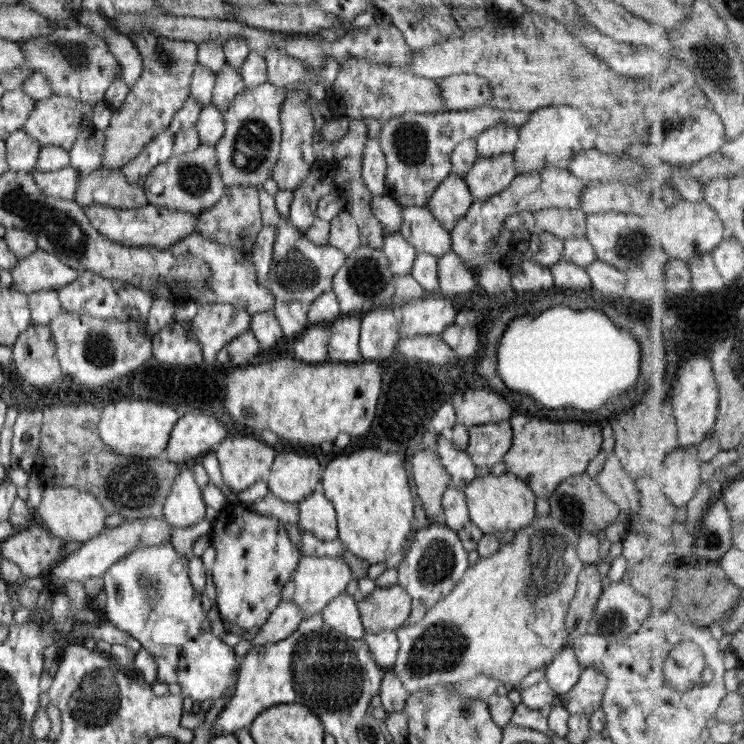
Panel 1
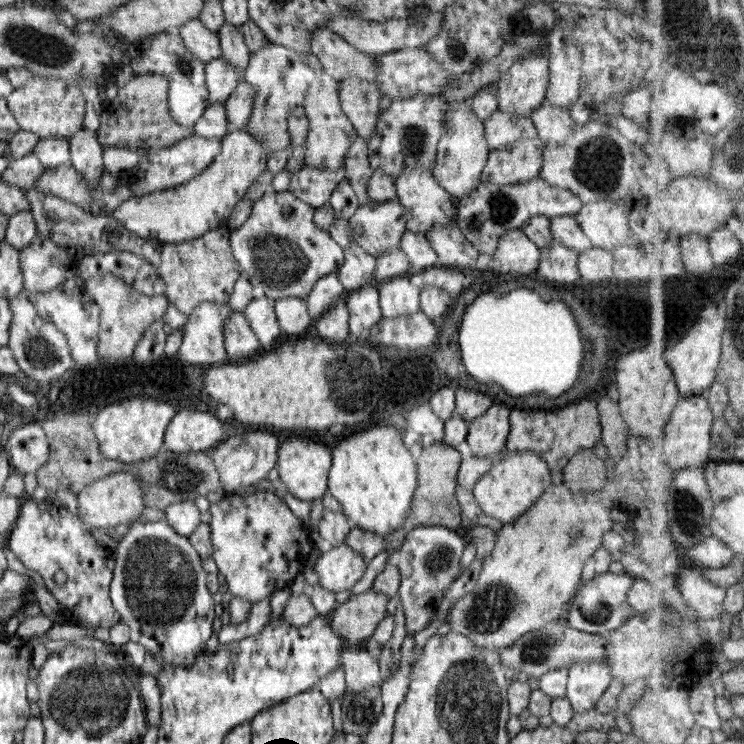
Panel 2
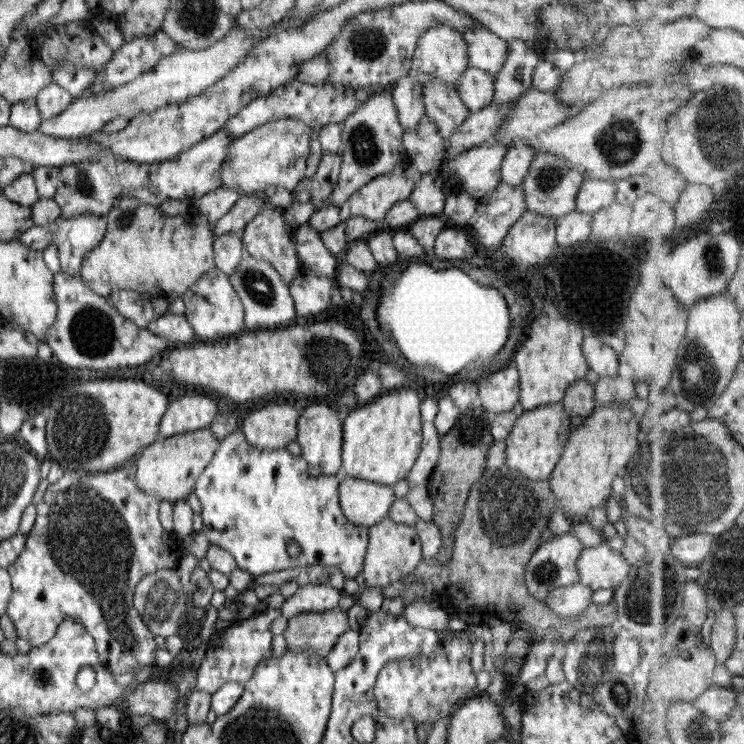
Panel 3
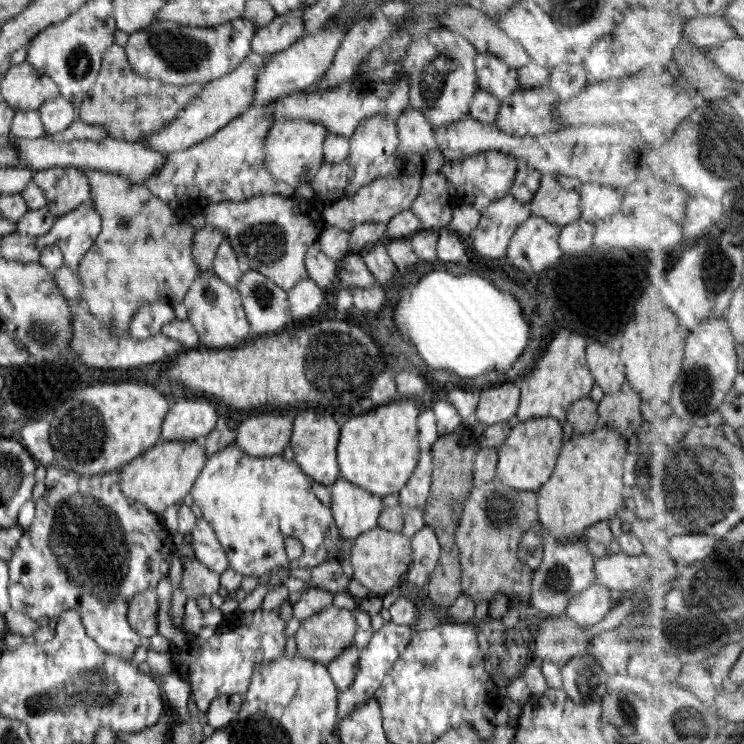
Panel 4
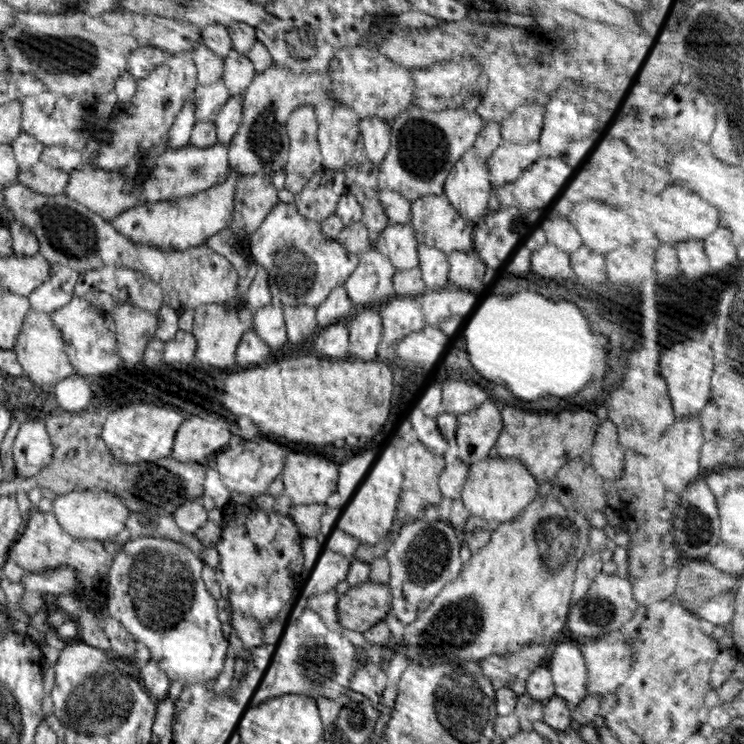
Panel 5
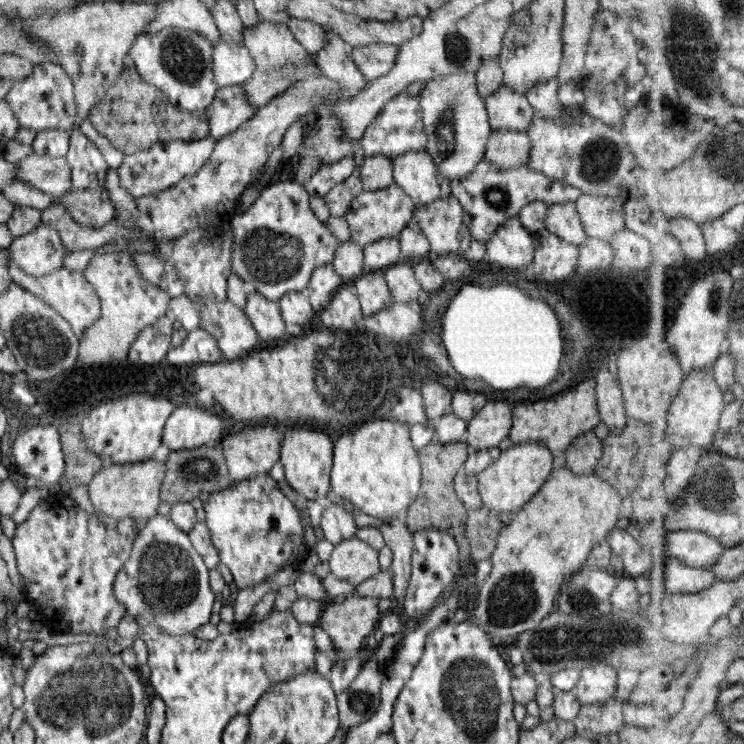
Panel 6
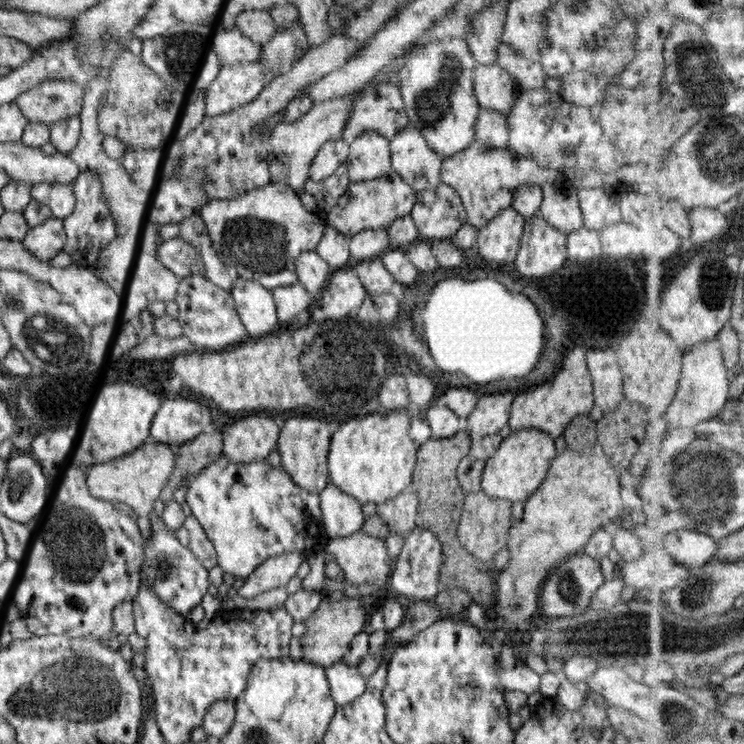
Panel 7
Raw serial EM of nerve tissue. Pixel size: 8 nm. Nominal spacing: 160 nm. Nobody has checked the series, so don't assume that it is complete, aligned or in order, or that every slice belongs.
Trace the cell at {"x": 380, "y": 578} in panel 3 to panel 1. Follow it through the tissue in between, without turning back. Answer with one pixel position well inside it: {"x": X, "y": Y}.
{"x": 319, "y": 581}

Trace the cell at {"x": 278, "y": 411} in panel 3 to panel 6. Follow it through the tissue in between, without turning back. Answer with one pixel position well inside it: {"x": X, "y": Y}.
{"x": 249, "y": 454}

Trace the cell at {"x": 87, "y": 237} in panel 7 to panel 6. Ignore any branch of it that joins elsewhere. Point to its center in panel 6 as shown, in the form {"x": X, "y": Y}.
{"x": 88, "y": 201}

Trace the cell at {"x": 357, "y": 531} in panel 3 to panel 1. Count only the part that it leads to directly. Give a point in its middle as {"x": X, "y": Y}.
{"x": 255, "y": 558}

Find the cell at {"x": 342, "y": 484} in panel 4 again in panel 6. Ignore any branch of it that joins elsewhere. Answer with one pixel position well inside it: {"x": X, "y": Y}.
{"x": 338, "y": 525}

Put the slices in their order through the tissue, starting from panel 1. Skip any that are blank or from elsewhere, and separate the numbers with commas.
1, 5, 2, 6, 7, 4, 3

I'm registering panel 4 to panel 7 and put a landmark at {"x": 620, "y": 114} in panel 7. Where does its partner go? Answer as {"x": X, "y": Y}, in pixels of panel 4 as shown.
{"x": 624, "y": 115}

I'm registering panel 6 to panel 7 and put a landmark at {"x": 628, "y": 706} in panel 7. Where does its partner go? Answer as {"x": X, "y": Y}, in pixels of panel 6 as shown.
{"x": 630, "y": 707}

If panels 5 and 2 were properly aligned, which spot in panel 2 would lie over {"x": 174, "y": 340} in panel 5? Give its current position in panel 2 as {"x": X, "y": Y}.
{"x": 167, "y": 336}

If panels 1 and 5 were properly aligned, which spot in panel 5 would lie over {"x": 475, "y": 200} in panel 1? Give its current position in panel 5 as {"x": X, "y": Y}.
{"x": 487, "y": 208}

